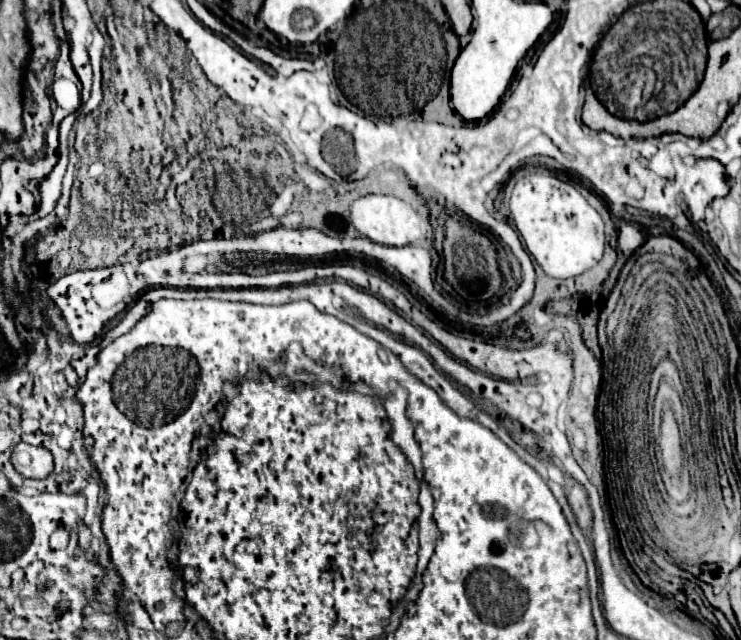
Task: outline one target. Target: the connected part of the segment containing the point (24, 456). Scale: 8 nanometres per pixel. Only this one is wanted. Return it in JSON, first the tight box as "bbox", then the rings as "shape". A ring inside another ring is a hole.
{"bbox":[12,442,54,480],"shape":[[[20,442],[12,452],[12,464],[22,476],[42,480],[48,478],[48,474],[54,470],[54,456],[42,446]]]}

